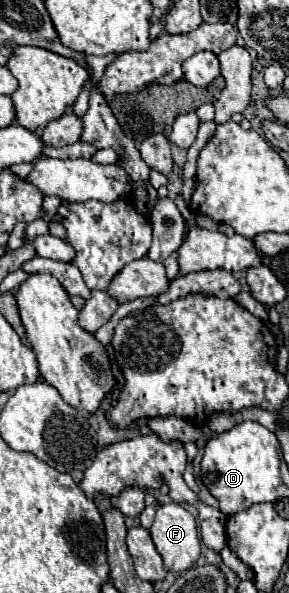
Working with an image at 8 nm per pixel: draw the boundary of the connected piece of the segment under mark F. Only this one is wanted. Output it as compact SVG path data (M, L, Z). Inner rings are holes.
M179 503L157 507L151 537L167 571L181 573L199 559L201 549L195 517Z

